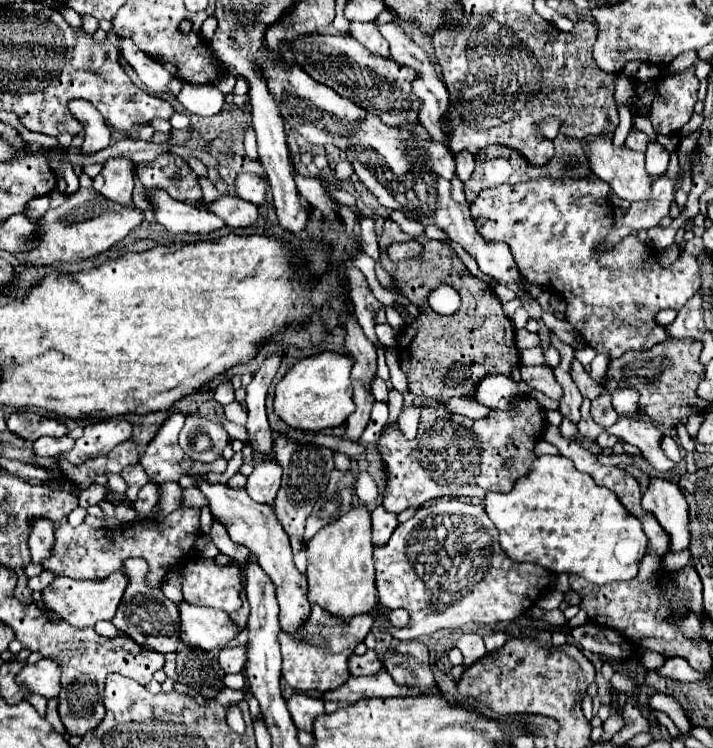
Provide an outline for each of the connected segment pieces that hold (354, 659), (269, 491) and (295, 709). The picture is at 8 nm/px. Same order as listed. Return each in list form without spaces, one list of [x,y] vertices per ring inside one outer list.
[[[367,650],[363,656],[351,654],[347,666],[349,666],[351,676],[373,676],[383,670],[383,664],[373,650]]]
[[[261,462],[247,476],[247,494],[261,504],[273,504],[281,482],[281,466],[277,462]]]
[[[305,694],[291,696],[287,700],[287,706],[289,706],[289,712],[291,712],[291,718],[293,718],[295,726],[299,730],[305,730],[305,732],[311,732],[315,718],[319,714],[325,714],[323,702],[311,698],[311,696],[305,696]]]

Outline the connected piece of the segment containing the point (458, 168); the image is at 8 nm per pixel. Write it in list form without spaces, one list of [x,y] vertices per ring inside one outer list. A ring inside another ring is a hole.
[[[461,150],[455,154],[455,172],[459,180],[469,180],[473,174],[475,166],[475,156],[469,150]]]

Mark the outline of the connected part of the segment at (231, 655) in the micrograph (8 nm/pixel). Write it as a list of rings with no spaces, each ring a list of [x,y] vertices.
[[[245,646],[243,648],[225,648],[219,654],[219,666],[227,672],[241,672],[245,668]]]

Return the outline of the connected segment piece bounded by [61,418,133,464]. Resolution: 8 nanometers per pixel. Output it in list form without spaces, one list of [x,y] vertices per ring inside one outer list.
[[[109,418],[87,424],[83,436],[75,440],[75,446],[61,456],[71,464],[81,464],[89,458],[105,456],[121,442],[127,442],[131,438],[131,432],[133,426],[123,418]]]

